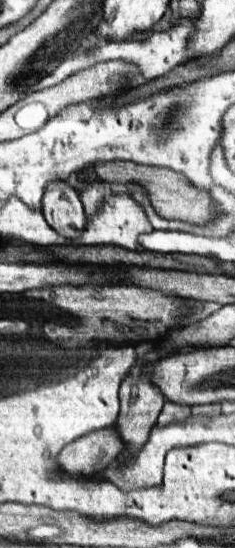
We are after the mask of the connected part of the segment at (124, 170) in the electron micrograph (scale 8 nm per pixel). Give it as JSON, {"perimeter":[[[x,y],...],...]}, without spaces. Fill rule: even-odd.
{"perimeter":[[[115,162],[115,164],[99,164],[95,172],[83,172],[87,180],[103,180],[103,182],[139,182],[147,188],[149,198],[153,202],[153,208],[159,210],[161,216],[173,218],[173,220],[185,220],[193,224],[203,224],[211,218],[213,202],[207,192],[199,192],[197,188],[191,188],[187,184],[187,178],[179,172],[171,172],[167,168],[151,168],[151,166],[139,166],[133,162]]]}

